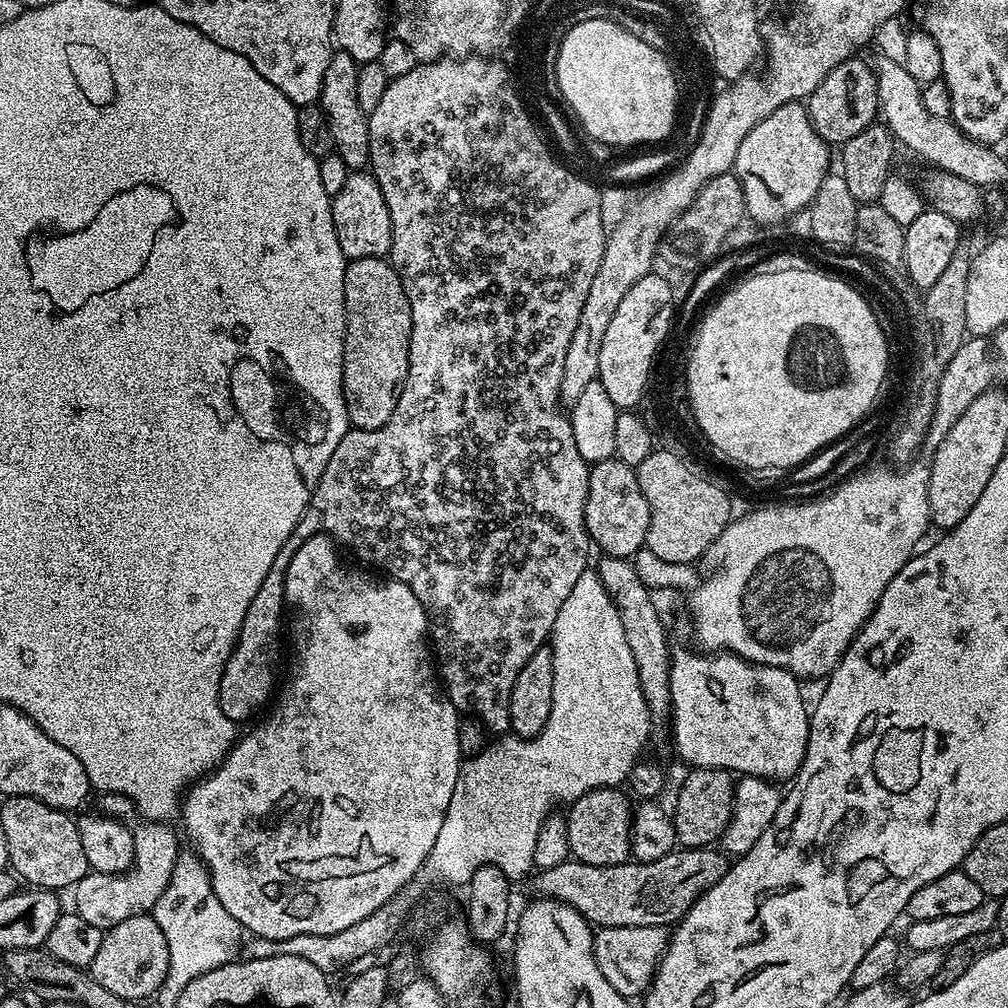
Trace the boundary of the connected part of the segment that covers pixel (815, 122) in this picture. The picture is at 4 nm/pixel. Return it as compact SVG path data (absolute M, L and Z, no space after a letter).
M859 58L844 60L818 82L818 86L806 98L808 116L816 133L829 146L843 146L854 134L862 134L877 119L880 99L876 89L876 72Z

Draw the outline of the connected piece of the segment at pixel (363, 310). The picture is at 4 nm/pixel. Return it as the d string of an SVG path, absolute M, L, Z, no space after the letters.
M385 257L348 260L344 266L344 401L349 425L378 430L390 422L408 373L412 311L400 275Z

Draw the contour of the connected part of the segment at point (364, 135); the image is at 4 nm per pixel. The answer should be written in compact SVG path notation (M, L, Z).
M333 51L330 66L326 66L326 78L322 78L322 90L318 105L325 114L325 121L329 124L330 134L333 135L335 155L346 162L349 170L364 170L369 167L370 158L370 126L368 113L358 106L358 74L360 64L350 54Z

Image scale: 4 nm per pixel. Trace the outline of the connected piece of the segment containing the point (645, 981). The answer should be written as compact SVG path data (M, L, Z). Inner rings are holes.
M634 926L633 928L600 928L595 933L592 942L592 953L598 962L598 970L618 994L629 998L639 997L647 993L652 977L660 967L660 959L668 949L670 932L667 927L661 926Z

